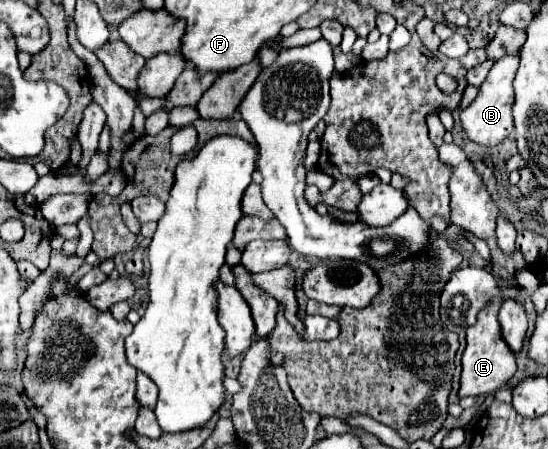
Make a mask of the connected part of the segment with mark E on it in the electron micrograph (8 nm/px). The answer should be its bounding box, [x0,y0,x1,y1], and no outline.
[458,299,516,397]

